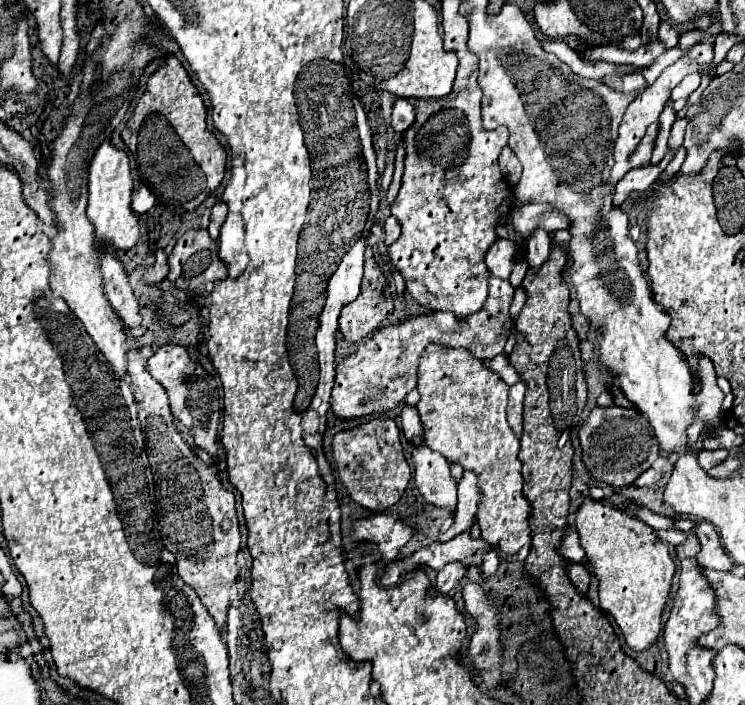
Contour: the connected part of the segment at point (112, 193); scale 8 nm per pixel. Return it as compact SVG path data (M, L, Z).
M106 141L98 147L88 165L88 219L96 229L98 247L114 245L118 249L130 249L136 245L140 231L138 219L130 209L130 195L132 195L132 177L128 155L116 149L110 141Z

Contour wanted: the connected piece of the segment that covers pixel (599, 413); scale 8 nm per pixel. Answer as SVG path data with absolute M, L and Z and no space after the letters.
M594 407L578 431L582 457L594 479L612 487L634 483L658 459L658 439L650 423L628 407Z

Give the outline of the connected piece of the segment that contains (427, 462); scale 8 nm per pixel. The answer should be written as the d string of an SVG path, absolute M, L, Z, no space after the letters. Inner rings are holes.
M426 441L412 445L412 463L416 487L424 499L432 505L444 507L448 511L456 509L456 483L448 471L448 459L430 451Z

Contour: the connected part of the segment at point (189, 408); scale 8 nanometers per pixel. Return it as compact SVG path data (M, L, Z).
M174 343L160 345L148 359L146 369L166 389L172 415L194 433L194 443L216 457L220 453L220 445L216 445L216 433L220 429L220 395L214 377L208 375L204 367L190 357L186 347Z

